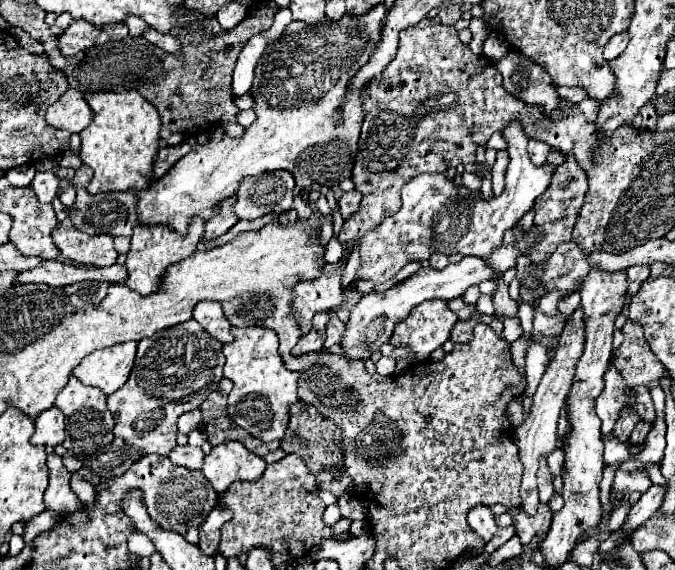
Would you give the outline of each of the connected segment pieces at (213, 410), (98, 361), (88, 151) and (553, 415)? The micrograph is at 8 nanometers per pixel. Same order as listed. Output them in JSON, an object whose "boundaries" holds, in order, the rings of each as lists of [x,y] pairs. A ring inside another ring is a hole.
{"boundaries":[[[[221,379],[217,391],[211,391],[209,399],[203,401],[203,405],[199,407],[201,413],[203,413],[203,431],[207,433],[207,441],[215,447],[219,443],[225,443],[225,441],[233,439],[233,441],[243,443],[249,451],[253,451],[261,457],[265,457],[267,453],[279,449],[281,441],[271,441],[271,443],[259,441],[257,437],[251,437],[245,429],[239,429],[231,421],[231,417],[227,417],[225,405],[227,405],[229,391],[231,391],[231,381]]],[[[135,341],[119,343],[87,355],[73,375],[85,383],[99,387],[105,395],[115,393],[129,377],[135,361]]],[[[135,91],[85,93],[85,101],[93,111],[93,121],[87,129],[79,133],[79,157],[83,165],[95,171],[87,187],[89,193],[95,195],[105,191],[149,187],[149,179],[153,177],[153,159],[159,151],[161,119],[157,109]]],[[[575,309],[575,313],[567,321],[567,325],[565,325],[565,329],[559,337],[559,349],[557,349],[555,357],[551,359],[551,363],[549,363],[535,395],[533,395],[531,413],[525,419],[525,423],[515,429],[517,437],[519,437],[519,459],[523,463],[523,479],[521,479],[521,489],[519,489],[521,491],[521,509],[527,515],[537,513],[537,507],[539,507],[537,481],[535,481],[535,473],[539,469],[539,457],[547,457],[557,447],[557,421],[559,421],[559,413],[565,405],[567,393],[571,389],[571,381],[573,381],[573,375],[575,375],[575,361],[579,359],[579,355],[583,351],[583,341],[585,341],[583,311]]]]}

